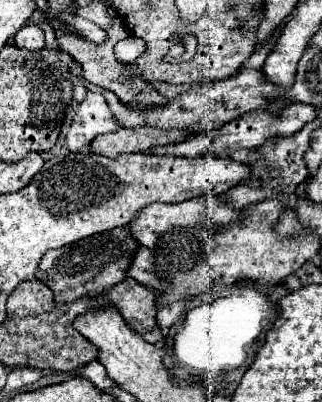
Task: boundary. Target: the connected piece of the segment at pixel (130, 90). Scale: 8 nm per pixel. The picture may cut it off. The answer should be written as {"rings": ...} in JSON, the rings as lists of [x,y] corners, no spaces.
{"rings":[[[114,17],[112,19],[112,25],[108,29],[108,41],[104,45],[94,45],[92,41],[88,41],[84,37],[78,37],[76,33],[70,33],[68,29],[62,29],[60,23],[52,23],[52,25],[56,29],[58,47],[64,49],[66,53],[70,53],[80,63],[82,75],[84,75],[86,81],[90,81],[90,83],[94,83],[98,87],[104,87],[104,89],[114,91],[120,97],[120,101],[124,101],[128,105],[134,105],[138,109],[146,109],[150,105],[162,105],[162,103],[166,103],[166,99],[152,87],[152,83],[144,81],[140,75],[136,75],[136,71],[134,71],[136,65],[122,65],[122,63],[116,61],[116,57],[114,57],[114,45],[120,39],[124,39],[124,37],[130,35],[130,31],[126,29],[126,25],[122,23],[120,17]]]}

